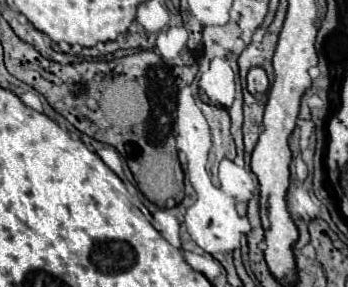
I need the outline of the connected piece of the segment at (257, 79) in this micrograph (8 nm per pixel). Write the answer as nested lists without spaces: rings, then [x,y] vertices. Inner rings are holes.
[[[254,67],[248,71],[246,75],[246,87],[252,95],[262,95],[268,91],[268,77],[266,77],[266,71],[260,69],[260,67]]]

